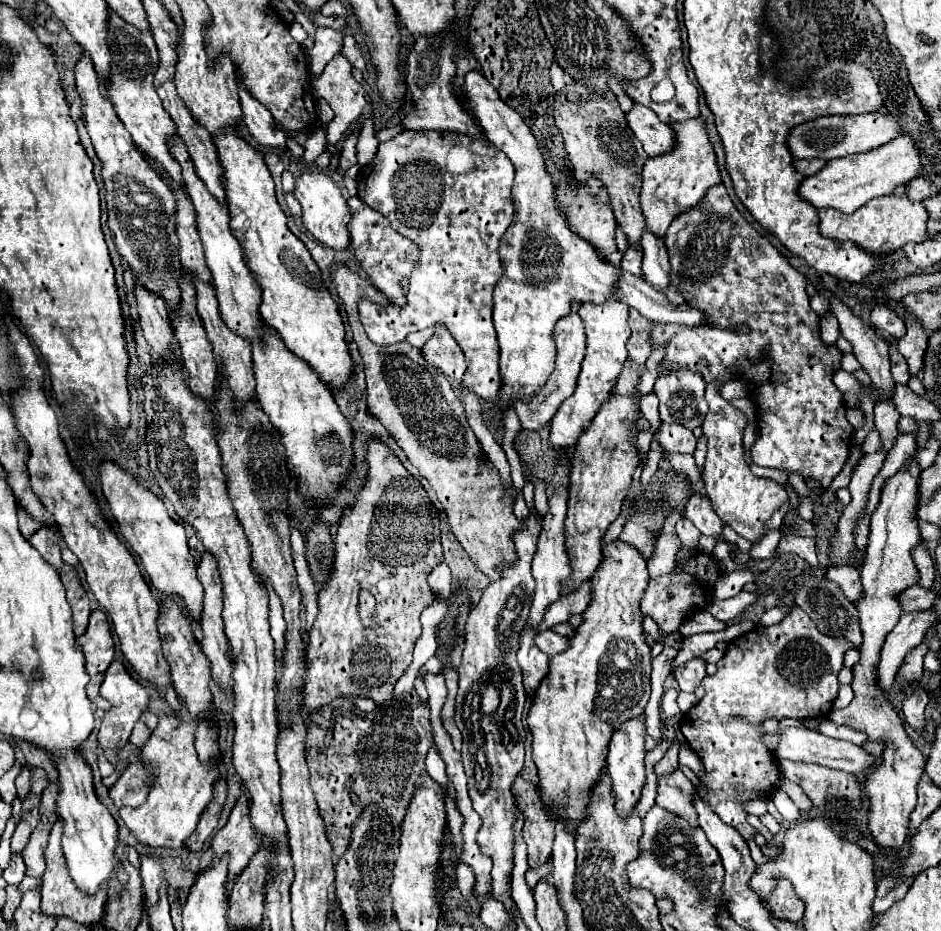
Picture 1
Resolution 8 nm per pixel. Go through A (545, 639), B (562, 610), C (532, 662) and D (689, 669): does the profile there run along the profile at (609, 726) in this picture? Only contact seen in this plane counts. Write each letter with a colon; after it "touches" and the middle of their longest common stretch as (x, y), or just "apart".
A: touches (561, 652)
B: touches (590, 597)
C: touches (543, 679)
D: apart

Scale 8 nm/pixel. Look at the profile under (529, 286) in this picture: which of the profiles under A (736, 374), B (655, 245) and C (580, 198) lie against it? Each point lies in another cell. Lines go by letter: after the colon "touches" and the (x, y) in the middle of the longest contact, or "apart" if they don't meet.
A: touches (682, 324)
B: touches (647, 281)
C: touches (577, 234)

